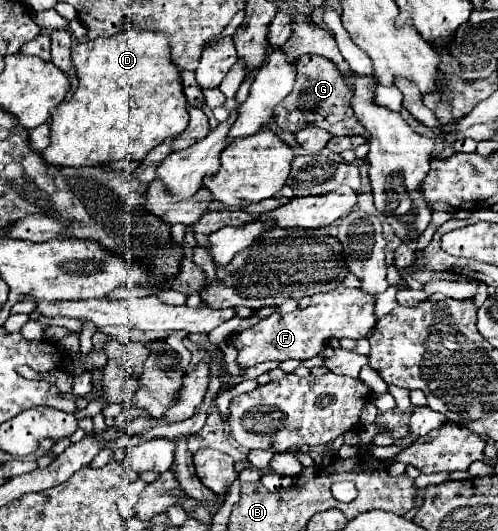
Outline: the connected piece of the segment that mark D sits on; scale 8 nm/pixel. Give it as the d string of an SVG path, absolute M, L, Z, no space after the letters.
M127 27L111 37L99 37L71 47L71 59L77 69L79 89L51 113L51 145L41 153L49 165L85 167L103 165L119 159L145 159L145 155L169 137L187 129L187 97L183 93L181 69L171 63L169 37L159 31Z

